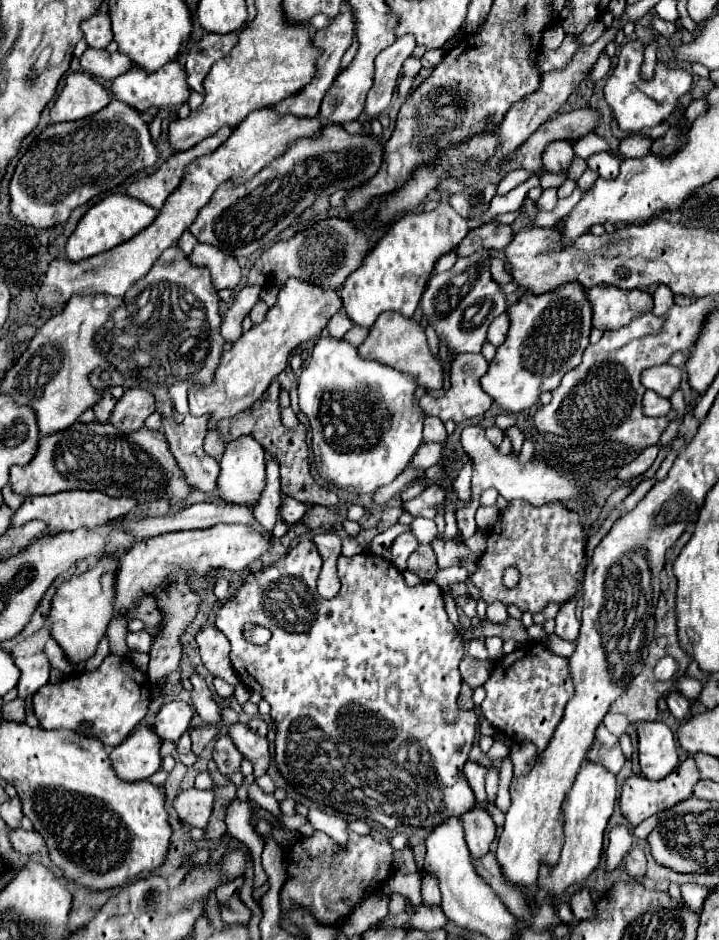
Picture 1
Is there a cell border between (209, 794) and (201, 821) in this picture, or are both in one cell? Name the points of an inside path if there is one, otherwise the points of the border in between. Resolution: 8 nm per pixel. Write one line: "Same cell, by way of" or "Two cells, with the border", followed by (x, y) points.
Same cell, by way of (203, 808)

